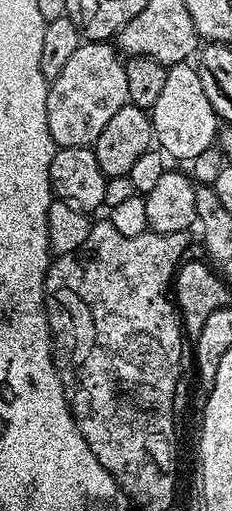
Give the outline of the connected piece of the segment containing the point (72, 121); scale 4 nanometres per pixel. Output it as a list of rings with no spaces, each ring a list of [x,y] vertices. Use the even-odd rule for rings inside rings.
[[[83,41],[65,61],[65,69],[50,80],[47,89],[47,124],[56,148],[91,147],[101,129],[127,101],[125,63],[120,52],[107,41]]]

